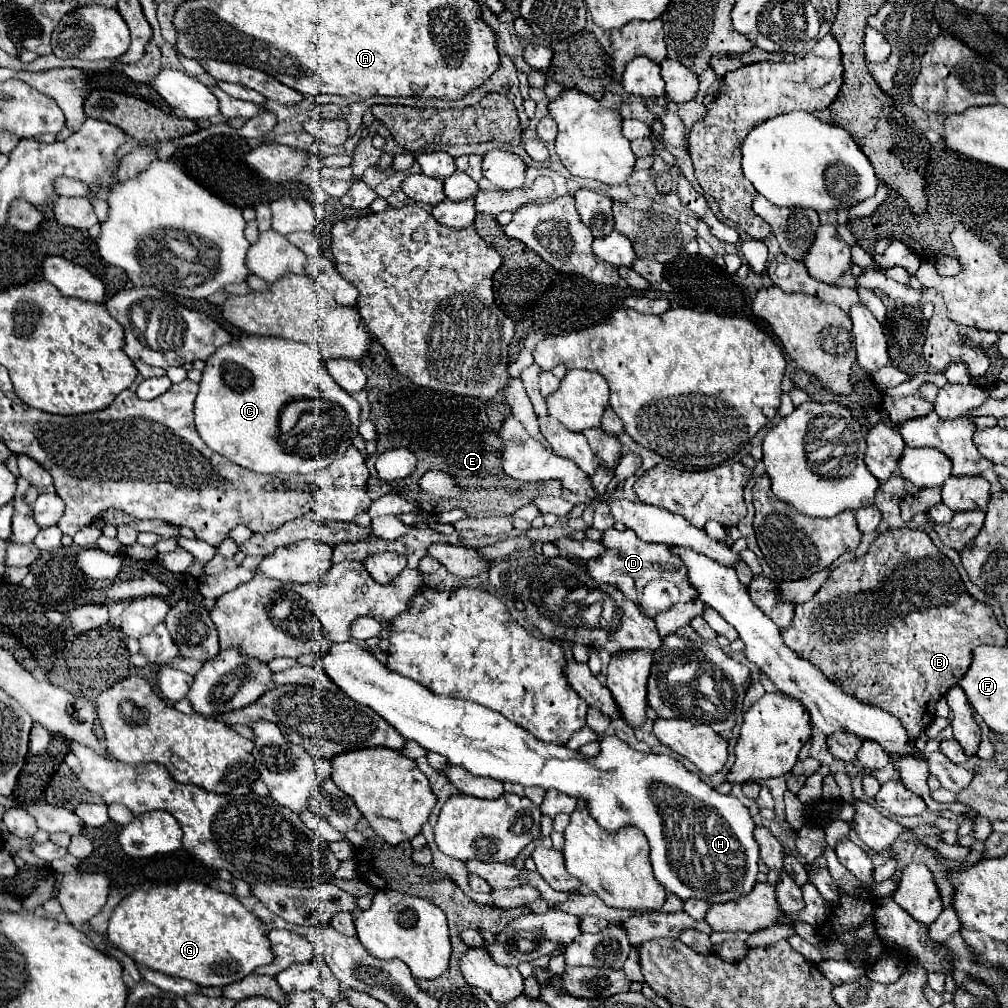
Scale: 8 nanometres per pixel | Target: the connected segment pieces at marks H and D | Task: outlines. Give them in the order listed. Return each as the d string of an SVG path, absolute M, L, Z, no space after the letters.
M341 642L331 646L331 650L319 658L319 666L349 698L373 708L403 738L415 740L425 750L445 756L451 764L461 766L481 778L513 782L521 784L523 788L537 786L543 790L557 790L575 796L577 800L585 800L589 814L609 834L617 834L623 828L641 830L649 842L649 860L657 882L667 892L679 896L683 902L689 898L697 898L705 900L707 904L723 904L749 894L751 888L757 884L759 844L753 836L755 824L749 816L749 810L735 796L719 794L715 788L705 784L699 774L689 772L681 762L667 754L637 752L627 742L621 742L617 736L605 736L601 740L601 752L595 758L571 752L565 746L541 742L531 732L509 722L499 712L493 712L475 702L437 696L419 682L391 672L369 650L353 642Z
M613 528L601 534L601 542L605 546L605 552L599 554L599 558L591 558L587 562L591 578L597 582L613 584L627 598L631 598L647 618L655 618L657 614L667 612L673 604L699 598L699 592L687 578L687 566L675 552L669 550L671 546L647 544L639 540L633 530L619 532Z

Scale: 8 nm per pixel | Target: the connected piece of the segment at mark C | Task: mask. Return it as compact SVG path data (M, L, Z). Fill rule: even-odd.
M245 336L245 338L239 338L239 340L233 340L229 342L227 346L221 346L215 354L211 354L207 360L205 360L205 370L203 370L203 376L201 376L201 382L199 382L199 394L197 394L197 400L195 400L195 426L197 426L197 432L199 436L203 438L203 442L219 452L223 458L247 468L247 470L253 470L253 472L259 472L259 474L281 474L281 472L291 472L291 474L311 474L311 472L317 472L325 466L329 466L333 460L341 458L345 454L345 450L351 446L351 440L357 436L357 426L359 426L359 404L353 396L345 394L343 388L339 388L335 384L335 380L331 380L331 376L327 374L327 368L323 364L323 360L319 358L319 354L315 350L311 350L307 344L303 342L293 342L293 340L279 340L279 338L267 338L267 336ZM291 404L297 404L297 412L299 412L299 418L295 422L295 426L291 428Z

